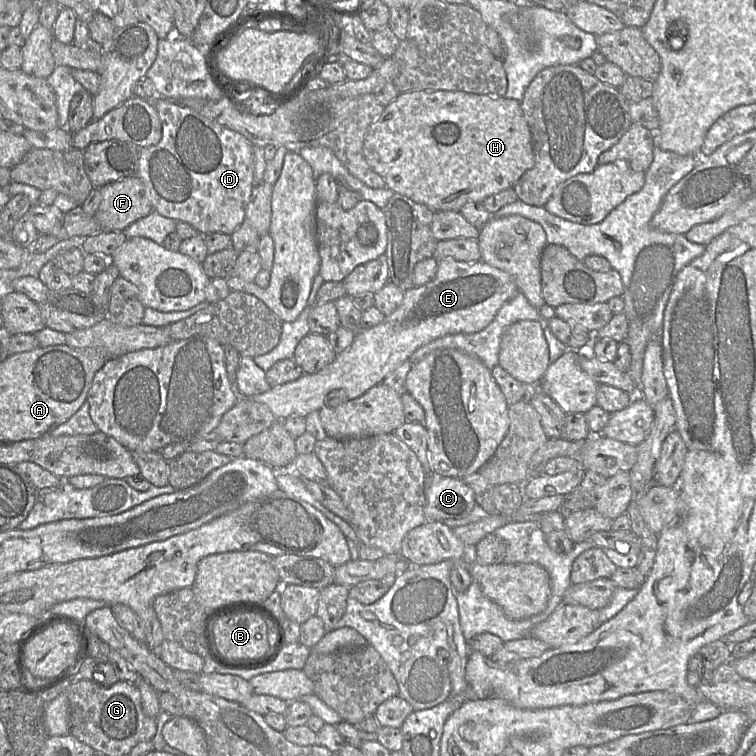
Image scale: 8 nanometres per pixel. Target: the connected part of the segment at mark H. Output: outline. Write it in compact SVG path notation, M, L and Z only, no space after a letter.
M439 90L400 93L395 100L385 107L380 118L369 127L364 140L363 153L373 171L385 180L386 188L425 205L435 213L442 211L460 212L460 209L469 202L483 202L491 195L513 188L521 176L533 168L535 164L531 131L520 102L506 97L492 97L462 91Z

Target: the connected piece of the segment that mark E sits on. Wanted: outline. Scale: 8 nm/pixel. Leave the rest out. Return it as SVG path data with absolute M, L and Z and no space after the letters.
M445 257L439 260L433 281L406 291L401 305L392 314L377 326L357 333L352 344L337 354L331 364L317 373L303 374L295 381L271 387L248 399L268 406L278 421L320 411L327 394L334 389L344 389L349 400L355 399L382 383L421 346L446 335L483 330L499 309L519 292L511 275L482 260L464 262Z

